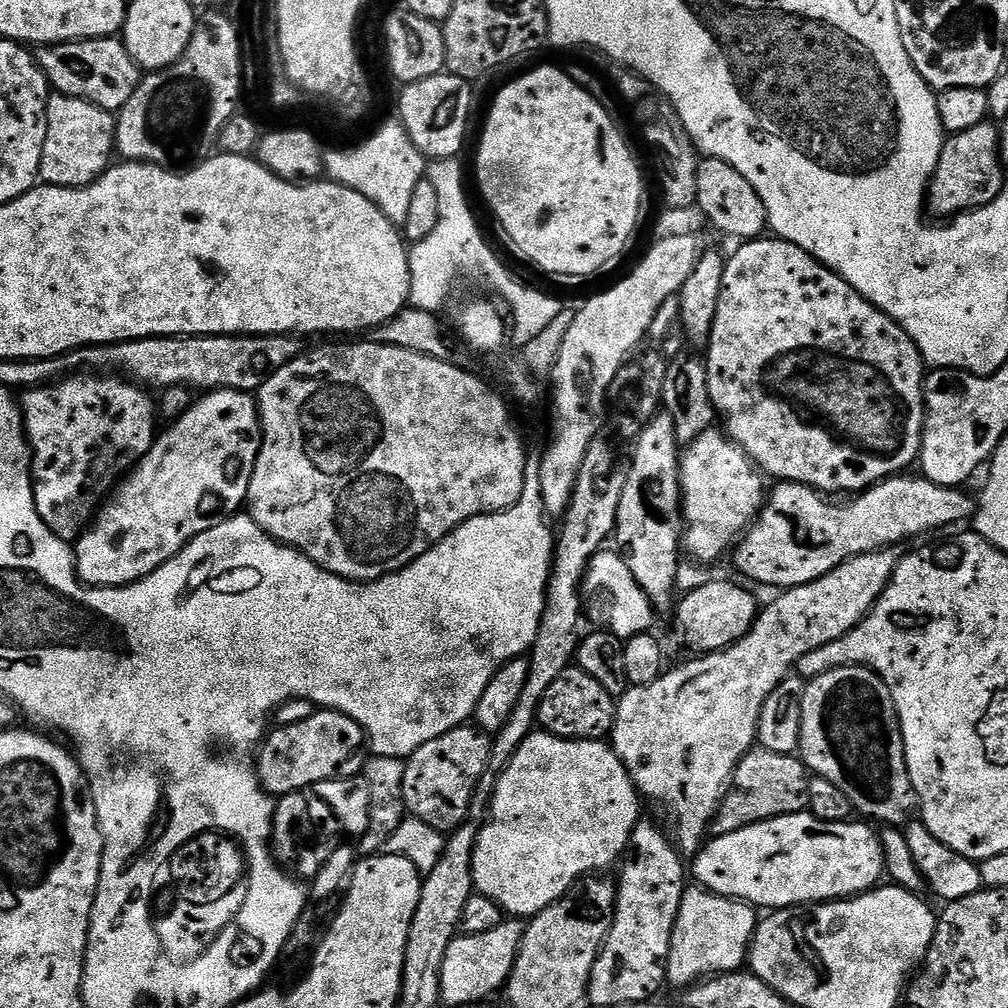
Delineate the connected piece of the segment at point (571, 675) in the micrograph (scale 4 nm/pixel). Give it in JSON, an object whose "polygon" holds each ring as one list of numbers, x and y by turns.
{"polygon":[[569,666,546,690,536,719,543,731,551,736,560,736,563,740,603,741,611,733,616,721,616,705,613,696,602,690,602,685,594,682,590,674,583,672,579,666]]}

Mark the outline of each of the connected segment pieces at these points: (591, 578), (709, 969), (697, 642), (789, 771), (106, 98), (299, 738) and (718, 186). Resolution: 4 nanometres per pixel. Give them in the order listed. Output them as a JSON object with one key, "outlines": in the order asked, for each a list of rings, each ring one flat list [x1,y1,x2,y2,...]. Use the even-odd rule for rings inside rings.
{"outlines":[[[601,550,588,564,587,575,584,577,583,587,587,595,592,595,592,616,597,625,603,626,622,641,643,632,651,633,652,623,658,619,658,613,653,608,648,595,634,582,634,574,622,562,620,553,615,550]],[[699,886,685,887,670,938,667,983,687,986,721,972,743,969,757,923,757,909,745,901,731,900]],[[712,580,709,584,698,585,681,600,679,597,675,612,676,620,680,623,680,632,684,635,685,646,693,648,693,653,707,654,721,652,722,649,739,642,752,629,758,607,756,608,755,598,746,589,739,588,728,580]],[[759,746,753,747,740,759,740,765,727,785,720,810,712,820,711,835,734,834,734,830,742,830,763,820,805,811,809,779,810,773,799,755,774,754]],[[116,36,40,46,35,49,34,55,49,85,59,95,82,98,113,114,119,113,126,102,130,102,142,79,141,68,134,62,134,58,130,58,123,39]],[[316,710,313,711,310,718,306,718,306,722,294,722,294,726,286,726,285,728,279,726,273,727,271,731,267,733,266,739,263,741,263,743,261,743,258,749,258,755,254,760,254,767,259,775,260,783,264,791,273,798,279,798,281,796,285,796,286,794,290,794,291,792,311,789,313,786,321,784,322,782,326,782,327,780,341,780,342,778,359,776,364,771,365,759,366,737,363,728,360,726,360,723,344,710]],[[713,156,701,159,698,163,698,178,696,179,698,194,695,207,717,228,728,236,733,236,736,242,747,242,765,235,768,228,768,215,762,198,758,198,758,190,730,166,730,162,722,162]]]}

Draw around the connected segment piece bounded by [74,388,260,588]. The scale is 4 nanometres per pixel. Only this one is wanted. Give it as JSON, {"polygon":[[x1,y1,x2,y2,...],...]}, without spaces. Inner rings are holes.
{"polygon":[[217,388,203,393,201,398,193,399,190,410,182,414,182,418,171,421,168,428,159,433,156,439,152,441,152,448,149,452,137,462,136,467,127,473,117,483,114,491,105,499,102,507,97,511,91,525,84,530,83,536,74,544,74,555,76,557,76,575,80,577,80,583,94,588,123,588,126,584,133,584,142,578,146,578,154,570,158,570,170,558,178,555,190,541,198,534,218,526,223,520,229,519,245,507,248,498,248,487,250,478,254,474,256,459,260,453,260,409,258,400,253,393,239,392,229,388]]}

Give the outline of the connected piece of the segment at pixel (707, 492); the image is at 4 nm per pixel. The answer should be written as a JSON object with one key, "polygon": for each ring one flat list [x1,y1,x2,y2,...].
{"polygon":[[720,430,703,432,687,445,680,462,682,511,686,521,686,552,696,560,716,560,741,539,742,533,760,514,766,503,765,477,751,456]]}

